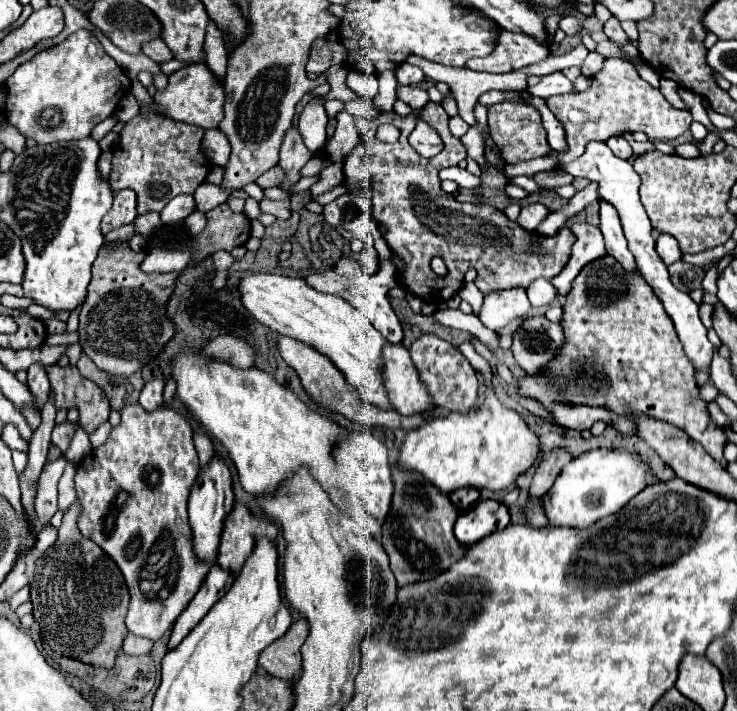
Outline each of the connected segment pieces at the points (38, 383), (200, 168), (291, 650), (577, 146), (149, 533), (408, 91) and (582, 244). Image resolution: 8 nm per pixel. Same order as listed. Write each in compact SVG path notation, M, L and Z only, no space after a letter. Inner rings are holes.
M30 366L26 384L34 398L34 408L42 410L42 406L48 402L48 394L50 394L50 382L48 382L46 370L42 366Z
M138 114L120 130L120 140L114 146L110 186L114 190L132 188L138 194L138 214L160 212L174 196L194 194L206 180L210 164L200 150L204 128L172 122L160 114Z
M304 618L292 622L292 626L282 638L264 648L258 660L258 668L266 670L276 678L292 680L302 670L300 646L304 644L306 636L308 636L308 622Z
M620 58L604 60L604 66L598 74L594 74L592 86L588 90L550 96L546 100L546 106L552 110L552 114L560 120L560 124L566 130L568 152L550 154L560 164L572 162L580 154L584 154L586 144L592 140L606 142L612 136L622 136L626 132L632 134L638 130L644 132L648 140L670 140L684 134L692 122L690 112L672 108L660 90L652 88L646 80L640 78L638 70L630 62Z
M132 404L124 406L120 416L122 420L116 428L112 428L108 440L76 466L74 482L78 504L82 508L78 516L78 530L84 538L96 542L116 562L126 580L130 592L126 616L128 632L134 636L160 640L194 598L212 566L212 562L202 562L192 550L192 528L186 512L188 490L200 470L198 454L194 450L190 424L174 410L160 408L146 412L140 404Z
M398 86L398 92L400 92L400 98L416 112L416 124L422 120L420 118L420 110L430 102L428 98L428 92L422 90L422 88L416 88L416 86Z
M572 224L572 232L578 238L572 246L572 256L570 256L568 264L564 266L564 270L556 278L550 280L552 286L556 288L556 296L566 296L570 290L570 284L578 276L578 272L586 264L590 264L596 258L602 258L606 254L600 228L596 228L592 224Z

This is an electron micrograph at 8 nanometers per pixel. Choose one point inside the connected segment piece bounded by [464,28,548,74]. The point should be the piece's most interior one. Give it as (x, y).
(513, 50)

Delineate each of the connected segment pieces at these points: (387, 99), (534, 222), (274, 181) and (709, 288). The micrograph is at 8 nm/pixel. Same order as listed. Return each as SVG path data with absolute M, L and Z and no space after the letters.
M394 72L380 74L378 82L380 82L380 94L373 99L373 104L376 104L376 108L380 108L382 112L392 110L392 104L396 102L396 86L398 86Z
M528 204L522 208L518 216L518 226L524 230L534 230L546 216L548 216L548 208L544 208L542 204Z
M274 166L272 170L264 172L264 174L256 180L256 184L258 184L260 188L272 188L272 186L278 186L278 184L280 184L280 178L284 178L284 174L282 174L282 170L280 170L278 166Z
M715 264L705 273L705 276L702 280L702 289L711 294L717 293L717 268L718 264Z

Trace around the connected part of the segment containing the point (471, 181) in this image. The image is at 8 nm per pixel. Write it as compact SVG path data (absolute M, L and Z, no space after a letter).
M444 168L440 170L440 180L454 180L460 188L478 188L482 186L482 180L478 176L472 176L466 168Z

